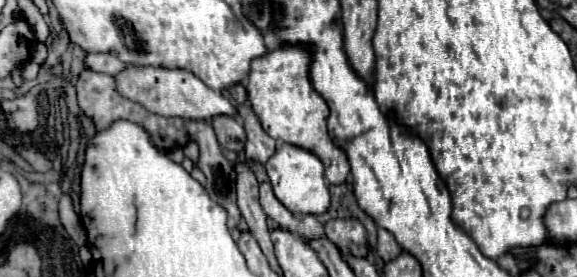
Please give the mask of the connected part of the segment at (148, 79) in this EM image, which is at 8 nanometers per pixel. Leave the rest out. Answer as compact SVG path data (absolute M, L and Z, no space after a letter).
M130 65L120 75L116 75L116 85L120 95L144 105L148 111L158 115L176 115L184 119L212 119L216 115L238 115L238 109L220 91L206 87L196 75L184 69L156 69Z

